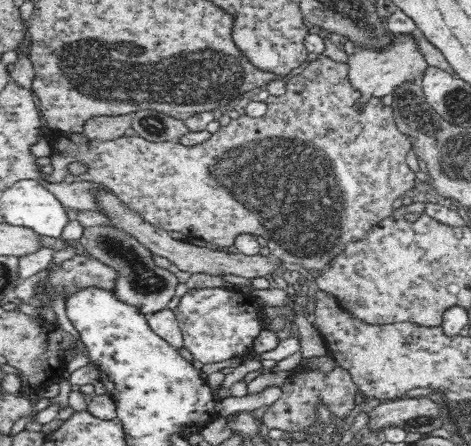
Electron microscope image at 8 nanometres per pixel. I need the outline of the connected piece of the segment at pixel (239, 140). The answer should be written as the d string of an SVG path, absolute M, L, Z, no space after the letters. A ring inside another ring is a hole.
M319 56L312 60L307 67L302 68L298 75L286 78L284 94L270 95L265 103L267 111L261 117L250 117L246 114L232 119L227 126L211 134L210 138L202 144L184 146L179 141L150 142L142 137L120 137L109 141L89 139L84 133L68 133L53 131L47 138L51 144L50 167L44 170L43 180L58 184L58 182L96 182L104 185L117 196L135 214L141 216L146 222L156 225L167 231L182 232L188 240L200 238L218 246L232 246L239 234L256 234L267 240L267 246L273 255L280 261L302 265L307 270L325 270L330 261L334 260L346 243L364 240L368 230L377 225L381 220L390 216L394 210L392 204L396 198L401 198L407 193L412 193L418 183L415 172L408 167L406 155L412 147L411 138L398 130L398 125L393 117L391 106L382 103L382 99L372 97L367 100L364 108L358 111L354 104L361 98L360 91L356 91L348 79L349 65L346 62L334 62L328 56ZM80 161L87 163L88 170L82 175L72 175L68 171L71 162Z

